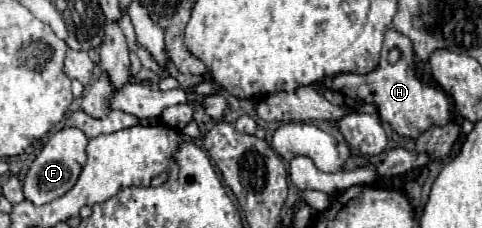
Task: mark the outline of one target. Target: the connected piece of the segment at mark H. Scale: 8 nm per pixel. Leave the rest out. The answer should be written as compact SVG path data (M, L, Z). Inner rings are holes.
M388 28L386 34L384 34L384 46L382 46L378 66L368 74L350 74L350 72L336 74L334 80L332 80L332 90L340 92L340 94L344 94L348 98L360 98L364 102L376 104L380 108L378 110L380 120L388 122L392 126L392 130L398 132L400 136L418 138L430 126L434 126L434 124L442 126L442 124L452 120L452 104L450 104L448 96L440 88L424 86L416 78L412 42L404 34L396 32L394 28ZM392 48L398 48L402 52L402 56L400 56L400 60L396 64L386 62L386 56L388 56L388 52Z

